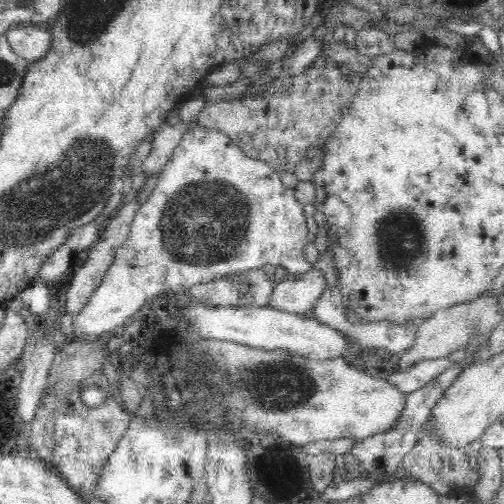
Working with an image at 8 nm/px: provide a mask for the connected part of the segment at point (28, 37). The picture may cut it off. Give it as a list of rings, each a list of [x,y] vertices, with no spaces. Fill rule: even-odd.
[[[32,24],[12,26],[4,32],[4,37],[14,52],[30,64],[40,60],[50,50],[53,38],[51,31]]]

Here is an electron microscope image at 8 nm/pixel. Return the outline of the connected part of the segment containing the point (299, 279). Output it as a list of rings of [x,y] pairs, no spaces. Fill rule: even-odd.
[[[320,270],[287,275],[282,282],[275,283],[268,304],[278,310],[304,314],[318,302],[327,286],[324,274]]]

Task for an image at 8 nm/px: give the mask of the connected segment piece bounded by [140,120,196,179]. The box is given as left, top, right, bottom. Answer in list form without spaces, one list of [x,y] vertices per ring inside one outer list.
[[[178,120],[175,125],[164,124],[151,135],[152,149],[140,168],[145,173],[146,179],[159,174],[178,146],[179,140],[182,140],[194,125],[196,122],[184,124]]]

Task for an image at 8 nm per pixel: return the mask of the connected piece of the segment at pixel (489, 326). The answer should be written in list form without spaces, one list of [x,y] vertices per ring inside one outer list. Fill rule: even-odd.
[[[482,295],[468,303],[452,305],[447,309],[438,309],[431,317],[418,323],[414,346],[400,353],[399,370],[408,370],[408,368],[412,368],[413,364],[426,359],[448,357],[454,351],[462,349],[462,346],[466,345],[472,338],[481,339],[480,334],[492,332],[503,319],[498,302],[497,297]]]

